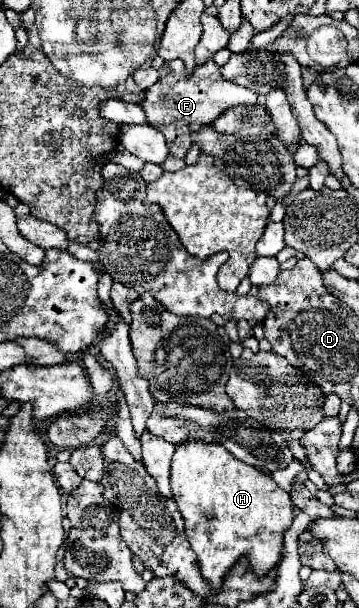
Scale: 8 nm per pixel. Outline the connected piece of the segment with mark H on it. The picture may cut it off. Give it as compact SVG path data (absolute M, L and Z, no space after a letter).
M190 440L176 446L170 466L170 486L186 524L186 538L198 556L202 578L210 584L212 592L220 592L226 572L242 556L248 556L250 568L256 576L266 576L270 570L278 568L284 554L284 534L292 526L294 506L290 494L278 488L270 474L236 460L232 454L228 454L228 450L220 448L220 444Z

